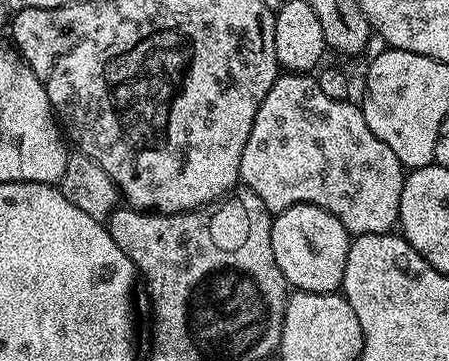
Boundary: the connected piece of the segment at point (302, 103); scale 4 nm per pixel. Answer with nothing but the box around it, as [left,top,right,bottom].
[239,72,405,235]

